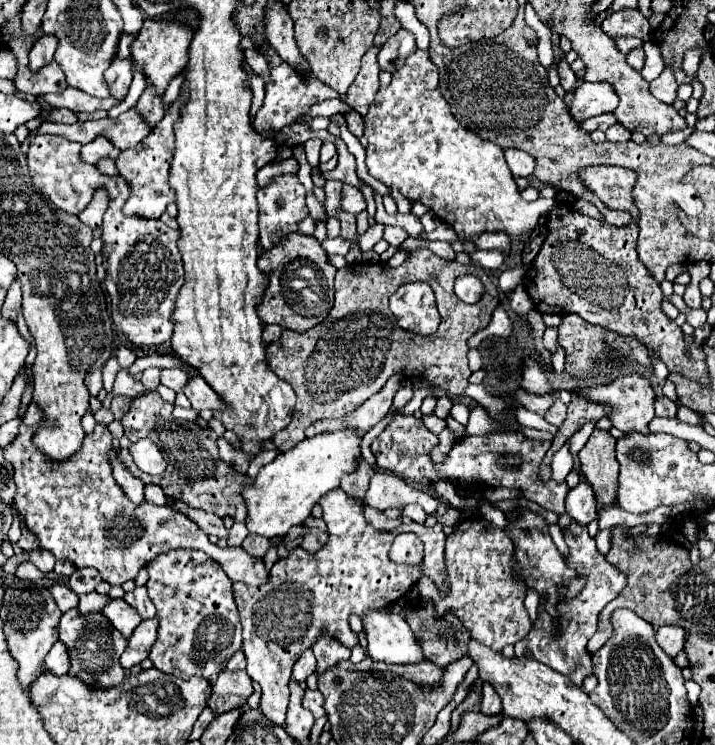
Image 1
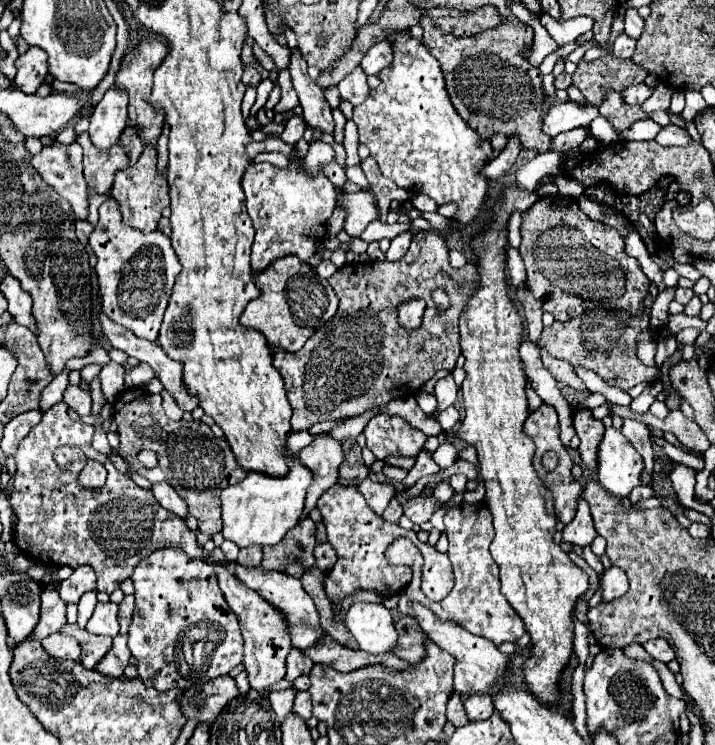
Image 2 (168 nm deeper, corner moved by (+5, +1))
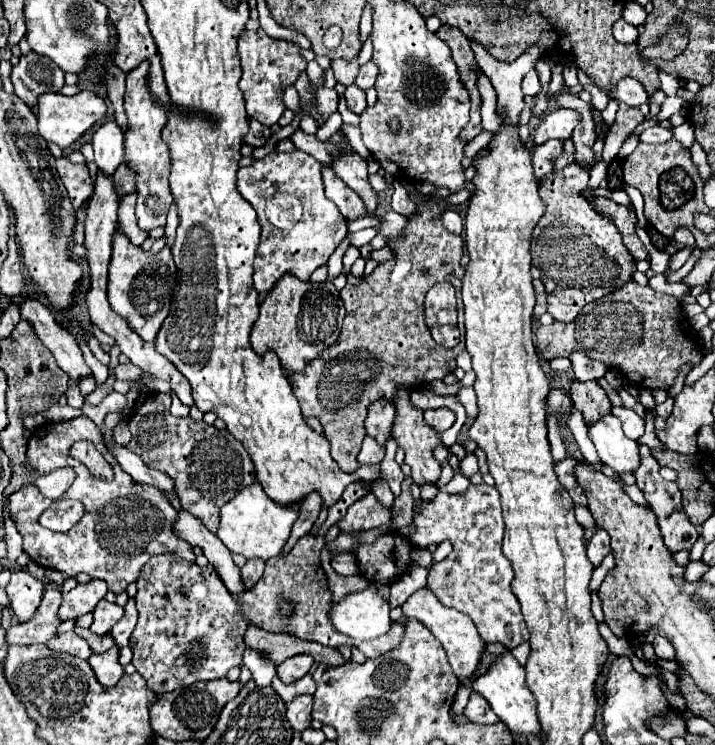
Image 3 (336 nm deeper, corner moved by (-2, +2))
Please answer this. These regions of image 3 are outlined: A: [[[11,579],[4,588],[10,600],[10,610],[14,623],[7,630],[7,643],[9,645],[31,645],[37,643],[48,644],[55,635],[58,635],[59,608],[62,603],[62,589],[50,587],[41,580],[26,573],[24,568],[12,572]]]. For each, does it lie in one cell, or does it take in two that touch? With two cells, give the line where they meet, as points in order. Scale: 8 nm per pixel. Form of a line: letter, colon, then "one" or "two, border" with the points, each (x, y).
A: two, border (47, 585), (40, 603), (31, 617), (20, 624), (14, 622)

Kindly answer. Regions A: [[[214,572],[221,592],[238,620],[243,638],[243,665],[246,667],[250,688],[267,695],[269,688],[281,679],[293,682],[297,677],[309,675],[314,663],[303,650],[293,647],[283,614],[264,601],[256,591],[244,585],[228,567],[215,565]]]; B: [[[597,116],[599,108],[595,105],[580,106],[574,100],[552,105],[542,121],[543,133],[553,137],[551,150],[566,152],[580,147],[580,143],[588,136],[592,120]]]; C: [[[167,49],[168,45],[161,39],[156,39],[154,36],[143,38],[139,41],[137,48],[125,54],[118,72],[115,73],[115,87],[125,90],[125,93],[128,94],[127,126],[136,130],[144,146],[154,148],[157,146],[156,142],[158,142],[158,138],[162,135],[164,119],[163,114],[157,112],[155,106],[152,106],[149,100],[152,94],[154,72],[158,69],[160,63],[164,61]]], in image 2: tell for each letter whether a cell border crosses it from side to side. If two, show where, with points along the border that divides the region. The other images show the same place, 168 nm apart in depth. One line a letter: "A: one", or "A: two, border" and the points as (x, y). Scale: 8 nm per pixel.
A: two, border (293, 648), (285, 656), (285, 673), (283, 675), (285, 678)
B: two, border (588, 128), (578, 126), (565, 130), (553, 137)
C: one

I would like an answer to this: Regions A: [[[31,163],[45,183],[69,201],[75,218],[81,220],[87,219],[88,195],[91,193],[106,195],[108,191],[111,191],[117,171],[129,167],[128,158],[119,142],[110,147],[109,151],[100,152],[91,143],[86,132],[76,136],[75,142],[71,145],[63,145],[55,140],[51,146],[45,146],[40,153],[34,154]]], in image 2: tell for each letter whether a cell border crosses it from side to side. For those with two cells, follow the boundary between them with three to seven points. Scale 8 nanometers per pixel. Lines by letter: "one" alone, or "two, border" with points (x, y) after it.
A: two, border (74, 142), (82, 150), (82, 173), (88, 194)

